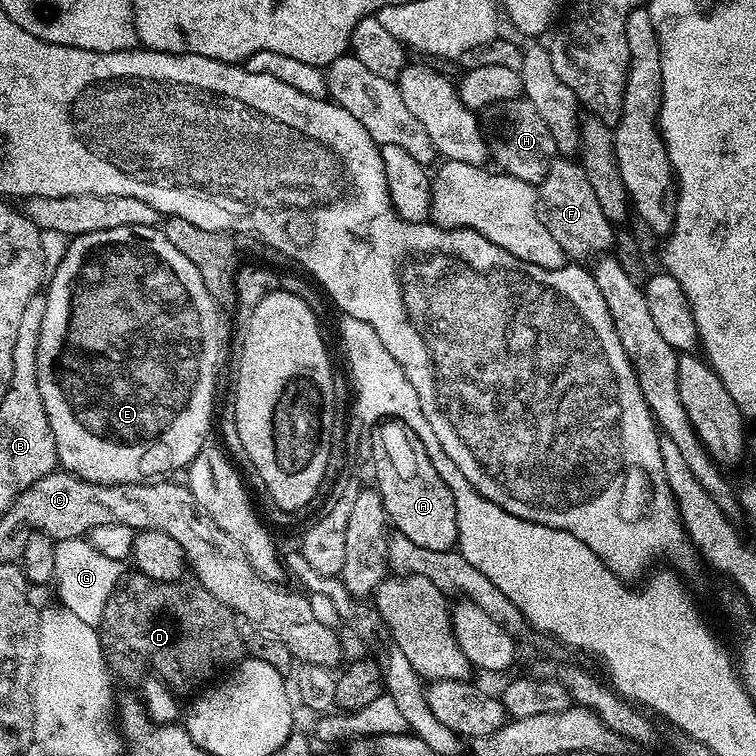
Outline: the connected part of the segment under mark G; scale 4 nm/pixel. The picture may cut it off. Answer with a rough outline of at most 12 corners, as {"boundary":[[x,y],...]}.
{"boundary":[[91,539],[56,541],[54,589],[99,626],[125,575]]}

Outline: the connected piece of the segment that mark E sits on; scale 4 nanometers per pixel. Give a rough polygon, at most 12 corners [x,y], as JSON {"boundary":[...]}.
{"boundary":[[159,227],[82,234],[46,284],[59,467],[187,469],[220,316]]}

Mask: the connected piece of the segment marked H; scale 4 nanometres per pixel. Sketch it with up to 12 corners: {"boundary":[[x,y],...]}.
{"boundary":[[527,98],[488,105],[482,127],[499,171],[535,186],[557,159]]}

